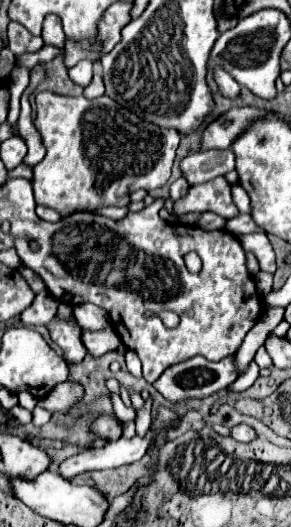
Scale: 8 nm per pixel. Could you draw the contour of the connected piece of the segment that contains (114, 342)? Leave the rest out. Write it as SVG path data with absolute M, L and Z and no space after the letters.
M108 326L100 332L84 332L82 330L82 340L84 340L84 348L90 356L102 356L108 352L114 352L122 344L120 336L116 336L116 330L112 326Z

